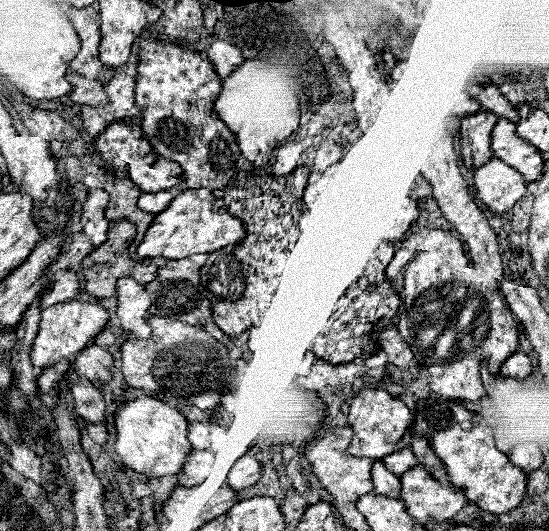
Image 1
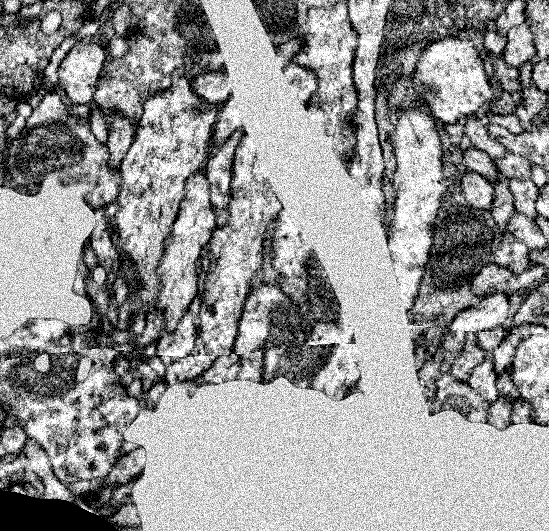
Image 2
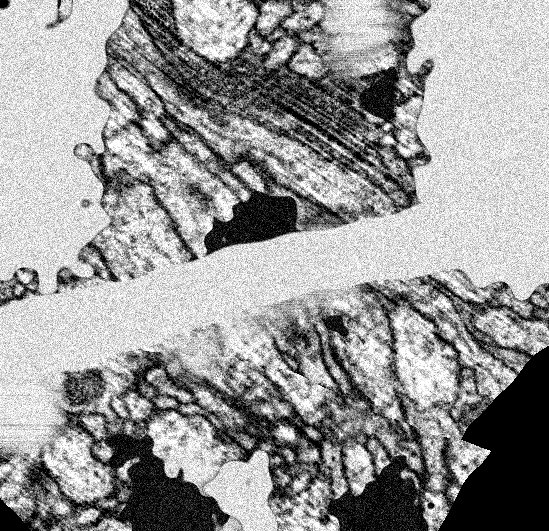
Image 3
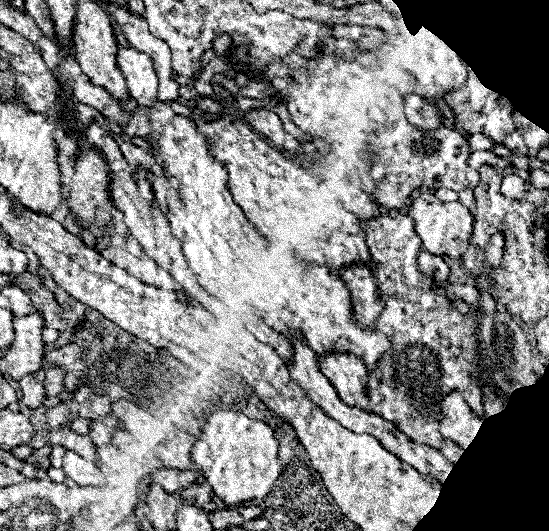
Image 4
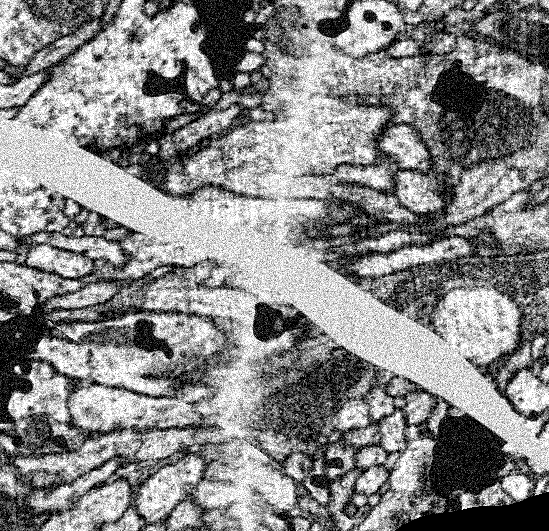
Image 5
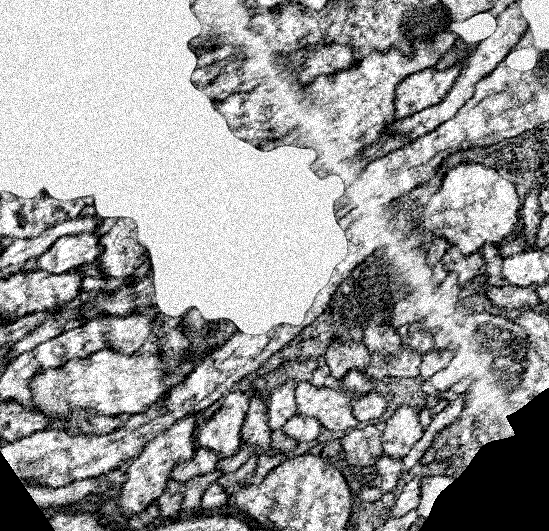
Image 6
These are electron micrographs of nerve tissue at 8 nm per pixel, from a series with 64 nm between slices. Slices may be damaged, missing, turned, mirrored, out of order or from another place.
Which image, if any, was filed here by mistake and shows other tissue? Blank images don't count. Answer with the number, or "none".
1

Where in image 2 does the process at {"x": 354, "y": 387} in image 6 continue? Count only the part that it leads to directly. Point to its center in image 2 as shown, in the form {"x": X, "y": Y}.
{"x": 512, "y": 254}

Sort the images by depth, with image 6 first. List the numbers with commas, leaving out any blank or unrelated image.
6, 4, 3, 5, 2

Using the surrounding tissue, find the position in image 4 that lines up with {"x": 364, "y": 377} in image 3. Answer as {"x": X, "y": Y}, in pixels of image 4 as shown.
{"x": 90, "y": 150}

